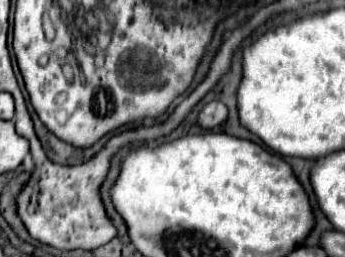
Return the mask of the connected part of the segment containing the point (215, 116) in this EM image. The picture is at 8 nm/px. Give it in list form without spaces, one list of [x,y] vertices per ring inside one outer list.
[[[210,101],[210,103],[202,109],[202,113],[200,113],[200,117],[198,117],[198,123],[200,123],[204,129],[214,129],[214,127],[222,125],[226,119],[228,119],[228,109],[226,109],[226,105],[224,105],[222,101]]]

